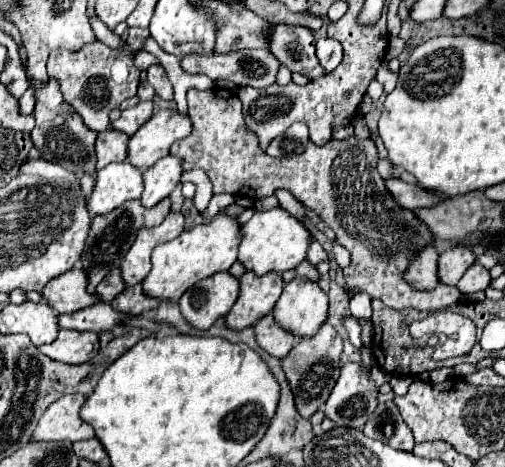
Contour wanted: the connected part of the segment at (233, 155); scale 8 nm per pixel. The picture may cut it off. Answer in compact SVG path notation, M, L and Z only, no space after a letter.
M190 88L186 98L193 130L184 142L172 144L170 154L182 160L182 170L202 168L212 182L214 194L226 192L254 200L272 196L280 188L292 192L300 204L308 206L338 234L336 240L350 252L352 262L344 268L346 286L358 288L370 298L382 300L388 308L436 312L460 302L460 294L452 294L454 290L416 292L404 282L402 272L410 264L412 256L416 256L434 238L410 210L400 208L386 192L384 182L376 172L378 150L372 140L350 136L340 142L330 140L320 148L310 142L304 154L284 160L270 158L262 154L257 136L246 130L242 104L234 92L226 88Z

